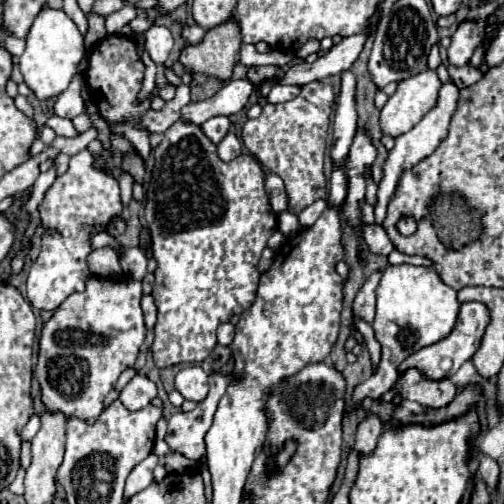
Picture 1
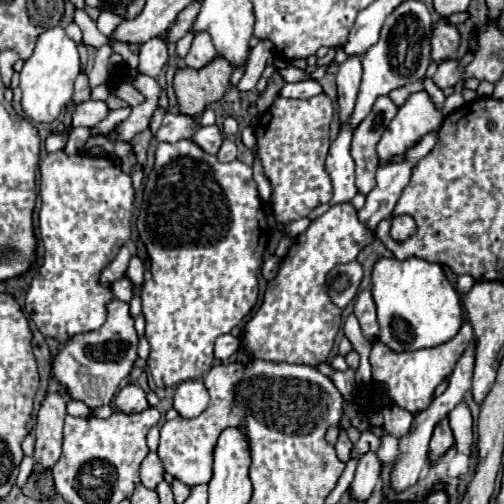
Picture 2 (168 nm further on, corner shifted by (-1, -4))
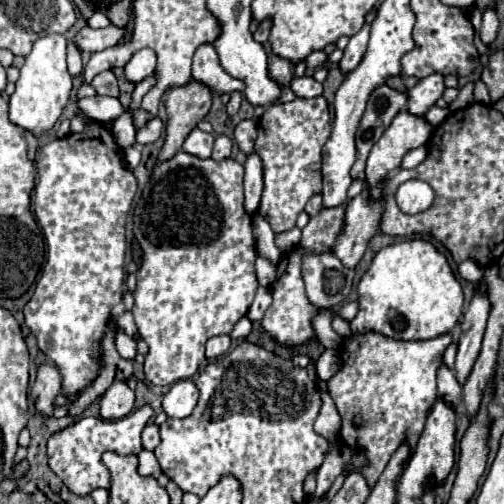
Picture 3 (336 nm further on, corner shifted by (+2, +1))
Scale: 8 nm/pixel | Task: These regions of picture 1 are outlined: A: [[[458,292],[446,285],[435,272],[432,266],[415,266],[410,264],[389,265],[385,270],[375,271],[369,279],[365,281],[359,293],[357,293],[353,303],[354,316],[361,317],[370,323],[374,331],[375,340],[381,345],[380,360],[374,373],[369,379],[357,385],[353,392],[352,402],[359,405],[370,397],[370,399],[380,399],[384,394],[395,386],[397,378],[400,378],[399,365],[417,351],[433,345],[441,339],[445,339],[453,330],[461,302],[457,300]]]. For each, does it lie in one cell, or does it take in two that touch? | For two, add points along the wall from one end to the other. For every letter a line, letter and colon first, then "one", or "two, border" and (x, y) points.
A: two, border (383, 270), (376, 284), (375, 311), (371, 323)

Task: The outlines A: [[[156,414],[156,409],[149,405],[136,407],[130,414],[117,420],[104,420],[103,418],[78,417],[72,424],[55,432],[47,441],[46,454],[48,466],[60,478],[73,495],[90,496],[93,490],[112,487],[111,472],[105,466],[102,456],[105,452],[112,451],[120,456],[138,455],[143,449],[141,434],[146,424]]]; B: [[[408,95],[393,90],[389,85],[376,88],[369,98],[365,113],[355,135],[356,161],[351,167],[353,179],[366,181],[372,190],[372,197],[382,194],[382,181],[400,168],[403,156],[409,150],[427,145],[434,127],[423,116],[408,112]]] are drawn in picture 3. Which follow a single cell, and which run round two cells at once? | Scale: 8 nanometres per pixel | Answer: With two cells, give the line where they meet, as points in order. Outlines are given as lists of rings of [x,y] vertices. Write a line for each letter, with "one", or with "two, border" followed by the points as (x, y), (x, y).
A: one
B: two, border (405, 109), (403, 108), (392, 119), (370, 148), (365, 162), (364, 174), (366, 180)

